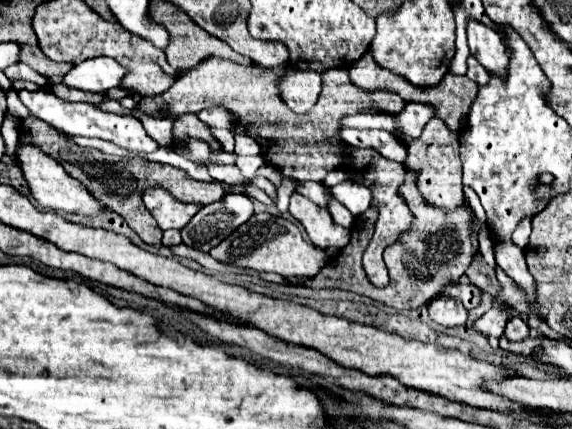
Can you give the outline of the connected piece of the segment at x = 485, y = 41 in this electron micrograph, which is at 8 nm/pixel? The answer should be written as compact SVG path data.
M470 21L468 23L468 45L476 61L490 75L500 77L502 81L506 79L510 55L506 53L506 45L502 43L502 37L494 29L488 29L478 21Z

